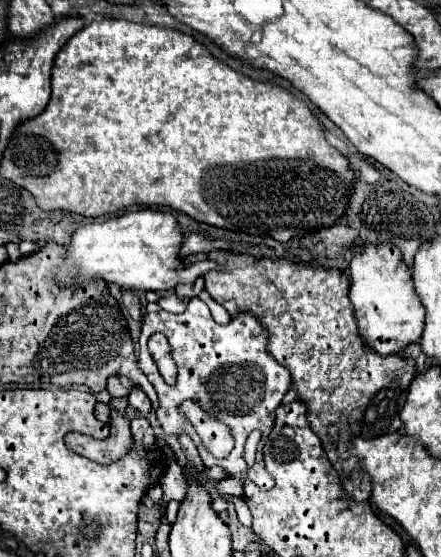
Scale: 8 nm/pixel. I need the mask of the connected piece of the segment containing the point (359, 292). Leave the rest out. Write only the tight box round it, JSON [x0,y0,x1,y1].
[349,244,423,356]

